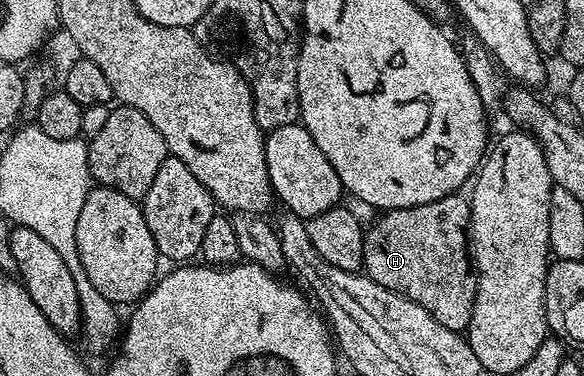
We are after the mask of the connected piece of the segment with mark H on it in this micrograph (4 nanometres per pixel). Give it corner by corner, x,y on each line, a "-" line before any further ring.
463,195
386,210
366,230
361,269
381,287
408,297
425,307
437,323
462,334
473,315
477,277
469,256
471,203
466,196
459,196

